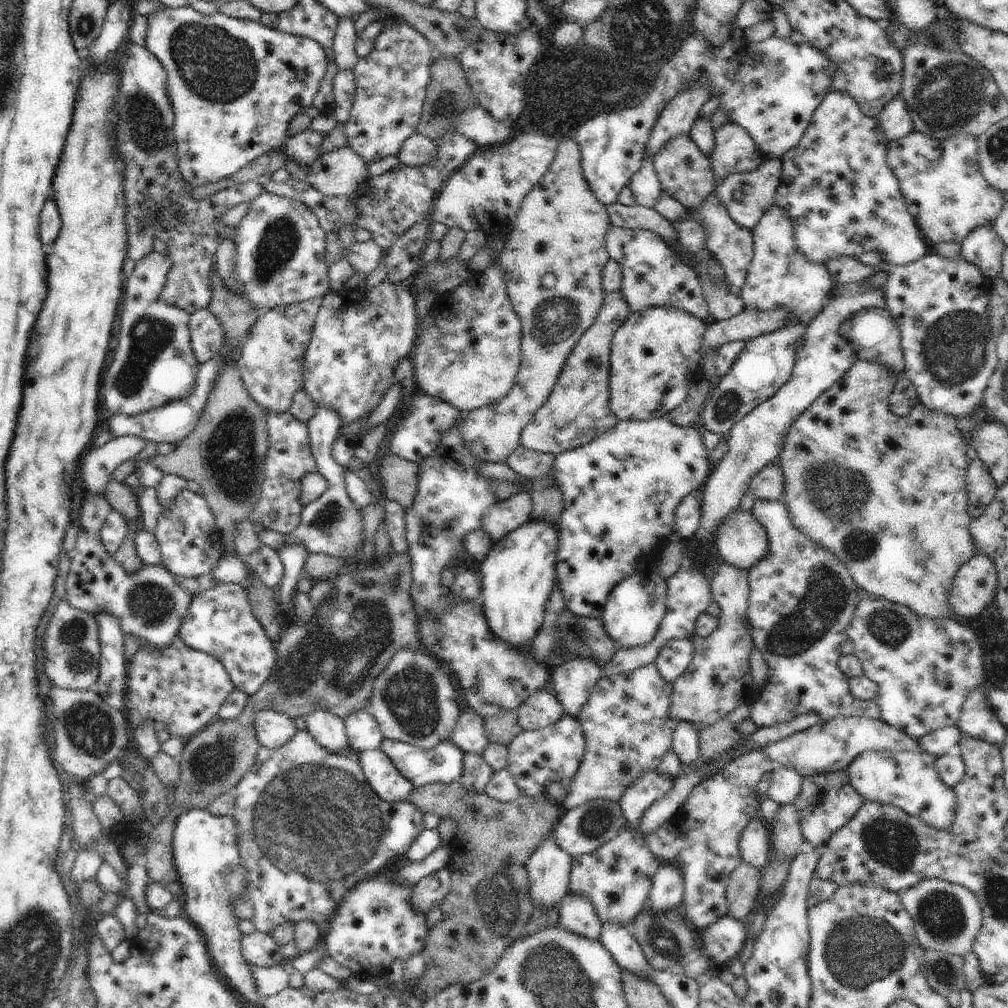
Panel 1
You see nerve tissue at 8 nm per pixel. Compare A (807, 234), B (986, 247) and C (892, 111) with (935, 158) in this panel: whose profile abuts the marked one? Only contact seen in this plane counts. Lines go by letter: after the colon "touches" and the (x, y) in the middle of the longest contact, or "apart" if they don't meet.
A: touches (903, 198)
B: touches (974, 229)
C: touches (902, 136)

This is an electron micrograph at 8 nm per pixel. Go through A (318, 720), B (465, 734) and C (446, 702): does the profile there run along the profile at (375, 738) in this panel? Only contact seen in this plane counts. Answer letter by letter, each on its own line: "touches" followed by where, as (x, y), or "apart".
A: touches (346, 733)
B: apart
C: touches (376, 720)

